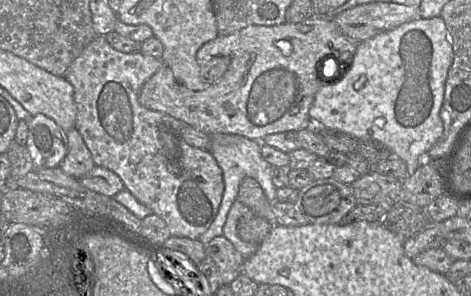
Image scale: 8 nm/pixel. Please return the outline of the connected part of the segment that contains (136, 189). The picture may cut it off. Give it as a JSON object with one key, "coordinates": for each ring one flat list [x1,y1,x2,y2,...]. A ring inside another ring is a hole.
{"coordinates":[[97,35,81,52,81,54,71,63,64,74,64,78,74,88,74,101,77,108,75,128,78,130,82,139,89,149,92,159,96,166,111,170,117,174,125,185,125,188,144,206,149,208,167,224,171,236,198,239,212,224,219,211,223,193,225,189,223,172,217,160,209,150,202,150,188,145,182,138,182,129,186,124,165,113,149,110,143,107,138,100,142,86,148,81,161,67,161,60,152,56,144,55,140,51,135,53,122,53,113,49,106,41,105,36]]}

